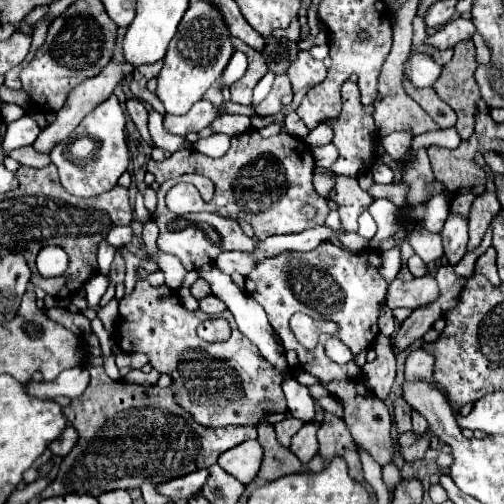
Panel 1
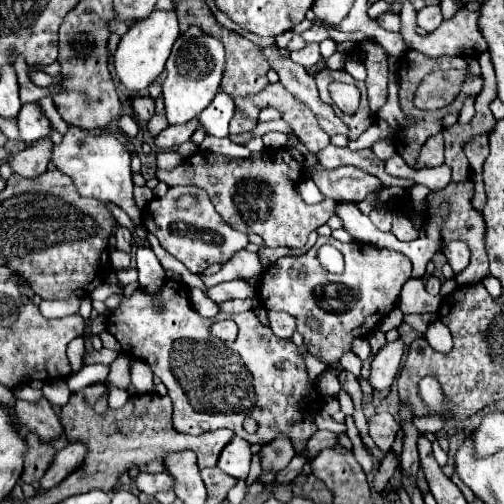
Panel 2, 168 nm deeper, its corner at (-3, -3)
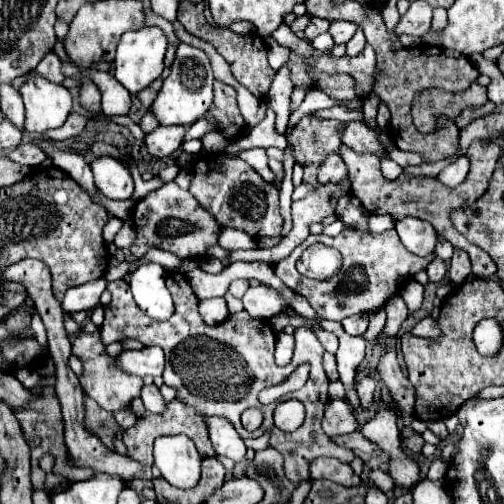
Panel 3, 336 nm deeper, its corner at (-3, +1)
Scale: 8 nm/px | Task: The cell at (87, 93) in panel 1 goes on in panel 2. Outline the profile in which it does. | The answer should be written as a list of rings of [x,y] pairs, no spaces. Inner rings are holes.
[[[45,138],[45,140],[39,140],[35,146],[27,146],[25,150],[11,154],[7,162],[13,168],[13,174],[23,178],[35,178],[47,170],[51,148],[53,148],[53,142]]]

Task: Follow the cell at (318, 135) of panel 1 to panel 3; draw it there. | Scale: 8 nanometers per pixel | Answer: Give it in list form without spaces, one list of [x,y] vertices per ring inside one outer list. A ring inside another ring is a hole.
[[[473,142],[471,148],[467,150],[467,158],[471,160],[471,170],[465,178],[465,182],[461,182],[457,188],[447,188],[443,184],[437,182],[437,178],[425,178],[425,176],[407,176],[407,174],[401,174],[397,180],[385,180],[381,176],[381,170],[379,170],[379,158],[373,156],[373,154],[357,154],[351,146],[347,144],[341,144],[339,148],[339,154],[343,158],[343,162],[347,164],[349,168],[349,180],[351,180],[351,192],[353,196],[357,196],[363,204],[363,208],[369,212],[369,214],[389,214],[393,220],[403,220],[407,216],[413,216],[413,218],[419,218],[419,220],[425,220],[429,222],[435,232],[451,242],[453,246],[465,250],[471,258],[471,274],[477,276],[477,278],[489,278],[495,274],[495,262],[489,258],[489,254],[485,250],[481,250],[479,246],[471,244],[469,240],[465,240],[463,234],[457,232],[457,228],[453,226],[451,222],[451,212],[457,210],[457,208],[465,208],[465,206],[473,206],[473,202],[487,190],[489,186],[489,178],[495,170],[495,164],[497,164],[497,156],[501,154],[501,148],[493,142]]]

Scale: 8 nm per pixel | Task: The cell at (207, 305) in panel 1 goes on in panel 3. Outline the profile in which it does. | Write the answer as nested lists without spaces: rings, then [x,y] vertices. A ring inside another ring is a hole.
[[[267,286],[249,288],[245,292],[245,296],[241,298],[241,302],[243,302],[243,308],[249,312],[249,316],[259,318],[259,320],[267,320],[267,318],[283,312],[283,306],[287,306],[287,302],[279,294],[279,290],[267,288]]]

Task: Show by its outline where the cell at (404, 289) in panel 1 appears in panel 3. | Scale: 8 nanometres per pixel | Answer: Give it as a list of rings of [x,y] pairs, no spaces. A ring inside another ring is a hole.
[[[435,258],[435,260],[427,266],[427,274],[429,274],[429,280],[431,280],[431,282],[441,282],[441,280],[445,278],[445,274],[447,274],[447,264],[445,264],[443,260]]]

